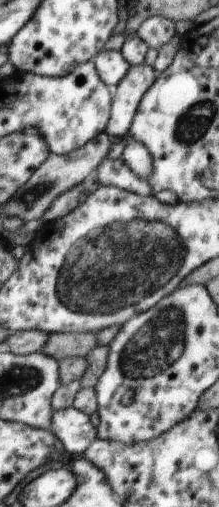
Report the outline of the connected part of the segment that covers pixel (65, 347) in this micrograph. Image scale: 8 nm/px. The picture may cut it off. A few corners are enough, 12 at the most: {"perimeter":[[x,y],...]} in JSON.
{"perimeter":[[93,333],[49,334],[41,352],[59,362],[85,358]]}

